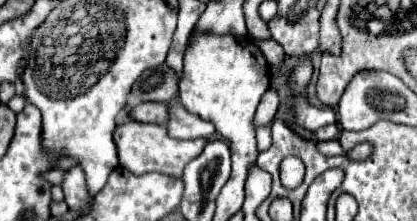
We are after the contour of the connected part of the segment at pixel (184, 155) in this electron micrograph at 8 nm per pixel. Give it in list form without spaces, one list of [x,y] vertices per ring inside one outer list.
[[[124,122],[116,128],[114,132],[114,142],[118,146],[118,158],[120,158],[120,166],[124,166],[126,170],[130,170],[132,174],[146,174],[146,172],[160,172],[160,174],[168,174],[174,178],[182,176],[184,166],[198,158],[206,146],[206,138],[198,138],[198,140],[176,140],[172,136],[168,136],[166,126],[158,126],[158,124],[144,124],[144,122]]]

